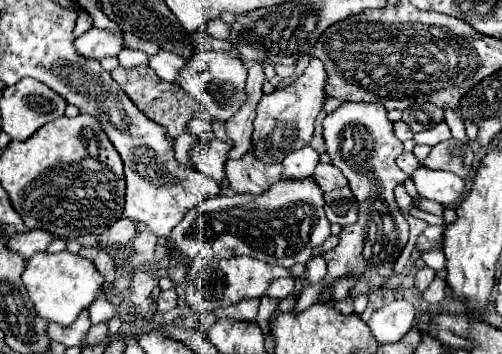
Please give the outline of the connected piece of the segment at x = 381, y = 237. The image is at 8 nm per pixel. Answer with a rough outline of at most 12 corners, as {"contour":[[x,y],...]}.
{"contour":[[380,104],[324,118],[326,152],[360,216],[328,256],[324,292],[382,288],[408,242],[394,188],[402,142]]}

